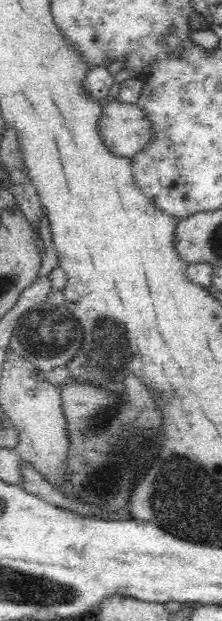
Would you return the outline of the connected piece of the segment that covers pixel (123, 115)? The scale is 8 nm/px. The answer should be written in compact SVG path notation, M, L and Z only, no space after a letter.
M110 100L102 107L98 132L103 145L119 157L131 157L150 140L150 123L137 104Z

